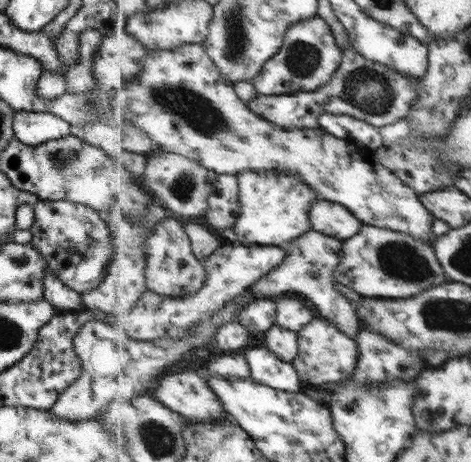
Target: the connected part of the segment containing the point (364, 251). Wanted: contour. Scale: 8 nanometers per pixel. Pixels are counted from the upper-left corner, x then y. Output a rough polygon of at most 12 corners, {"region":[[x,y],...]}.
{"region":[[364,224],[334,277],[363,298],[452,282],[433,243]]}

